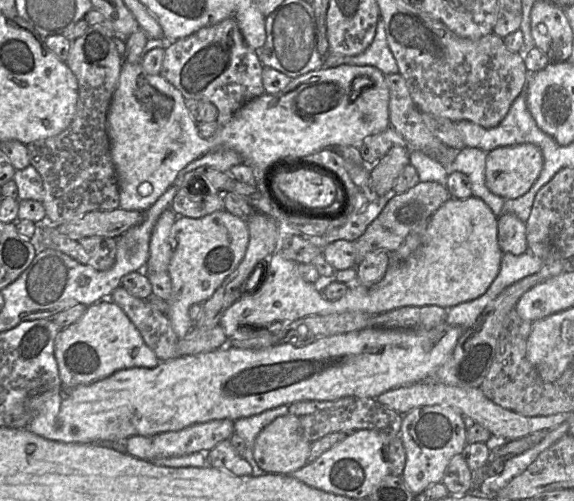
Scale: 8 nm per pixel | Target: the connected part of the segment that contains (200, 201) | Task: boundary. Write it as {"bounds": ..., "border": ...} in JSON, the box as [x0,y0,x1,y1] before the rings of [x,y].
{"bounds":[171,186,225,218],"border":[[[206,186],[202,191],[192,191],[180,187],[172,201],[171,210],[178,217],[201,218],[225,208],[223,193],[213,194]]]}

